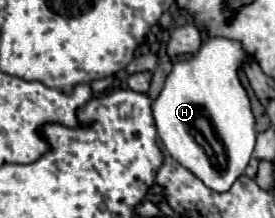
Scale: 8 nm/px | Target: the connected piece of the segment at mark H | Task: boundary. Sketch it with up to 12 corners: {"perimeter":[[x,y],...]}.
{"perimeter":[[238,40],[174,64],[152,116],[166,154],[214,192],[256,144]]}

